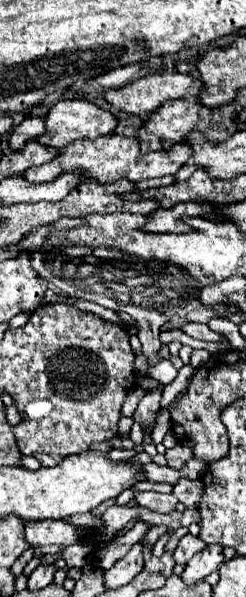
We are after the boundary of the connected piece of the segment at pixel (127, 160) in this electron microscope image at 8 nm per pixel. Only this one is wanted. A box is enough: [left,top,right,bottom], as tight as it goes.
[20,134,178,184]

